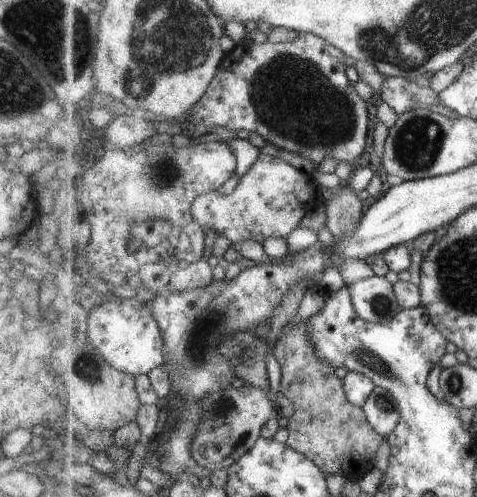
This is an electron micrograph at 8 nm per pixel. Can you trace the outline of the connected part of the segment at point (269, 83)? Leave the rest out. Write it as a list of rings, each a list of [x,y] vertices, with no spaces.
[[[301,32],[296,41],[286,43],[255,42],[246,38],[226,54],[209,92],[186,113],[187,122],[182,126],[182,131],[193,139],[190,144],[194,144],[216,127],[226,127],[235,132],[246,129],[256,131],[276,147],[302,154],[318,165],[326,157],[352,164],[366,151],[370,121],[368,103],[348,77],[348,65],[344,62],[346,56],[343,49],[312,33]]]

